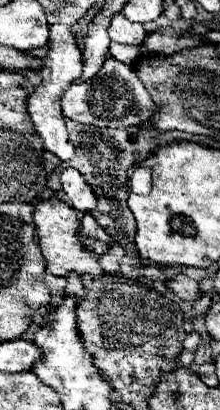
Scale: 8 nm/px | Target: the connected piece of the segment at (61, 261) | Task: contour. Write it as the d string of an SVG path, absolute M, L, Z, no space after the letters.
M56 197L36 201L34 203L34 223L36 223L38 245L40 245L42 255L46 259L46 271L48 273L52 273L52 275L66 275L68 271L74 271L78 275L84 275L84 273L102 275L104 273L98 265L98 257L102 253L106 253L108 247L102 243L92 243L92 249L90 249L90 243L78 241L76 233L80 229L80 219L68 203L60 201Z

